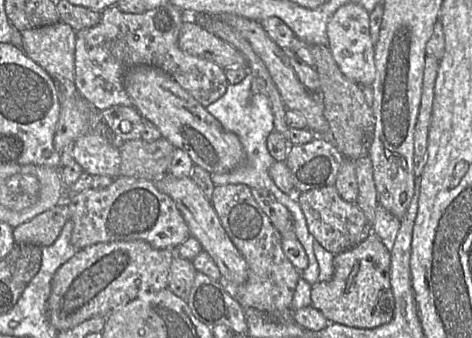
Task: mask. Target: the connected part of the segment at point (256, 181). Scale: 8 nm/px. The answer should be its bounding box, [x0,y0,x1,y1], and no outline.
[206,72,319,285]

